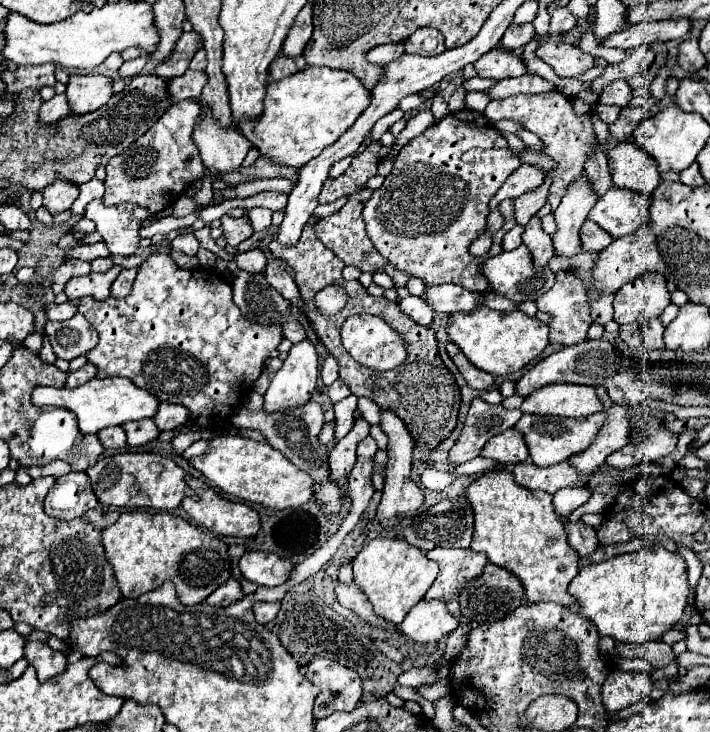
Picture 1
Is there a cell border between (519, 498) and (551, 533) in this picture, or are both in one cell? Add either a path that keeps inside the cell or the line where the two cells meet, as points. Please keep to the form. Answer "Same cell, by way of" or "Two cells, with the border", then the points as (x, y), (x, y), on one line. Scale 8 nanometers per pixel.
Same cell, by way of (538, 515), (545, 528)

